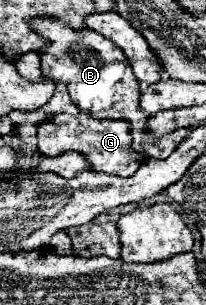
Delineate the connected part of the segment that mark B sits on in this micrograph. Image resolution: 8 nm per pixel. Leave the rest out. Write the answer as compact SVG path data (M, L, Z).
M35 16L29 22L29 26L35 34L47 40L47 46L37 50L41 56L43 76L65 82L71 100L79 106L81 112L87 112L93 118L131 122L133 150L139 152L143 158L167 158L179 146L179 142L183 142L189 136L187 128L179 128L177 132L165 134L161 138L151 138L149 134L145 134L147 114L139 110L139 82L135 80L133 70L127 64L127 58L123 58L123 52L103 34L89 28L75 30L53 16Z

